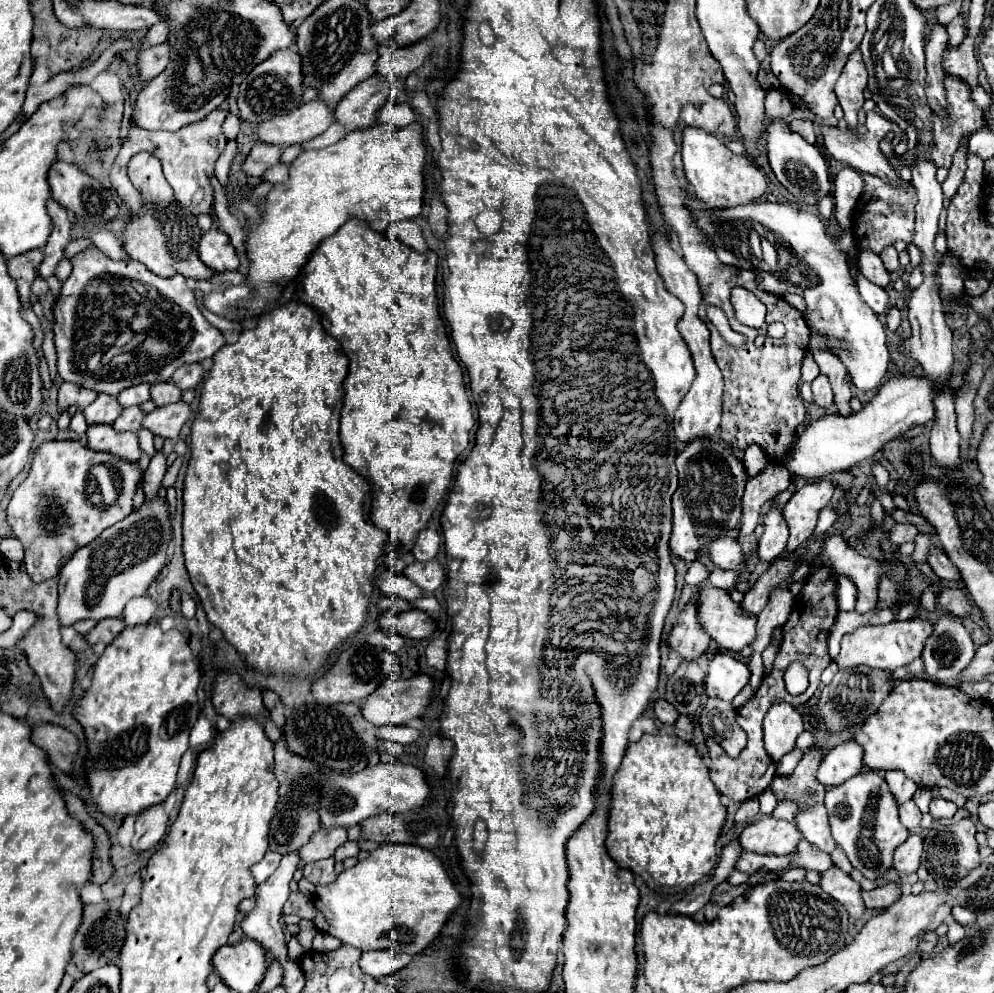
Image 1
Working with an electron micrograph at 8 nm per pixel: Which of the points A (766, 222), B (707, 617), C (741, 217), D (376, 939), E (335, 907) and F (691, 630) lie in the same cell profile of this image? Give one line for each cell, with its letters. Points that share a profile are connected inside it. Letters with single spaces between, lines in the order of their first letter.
A C
B
D E
F

